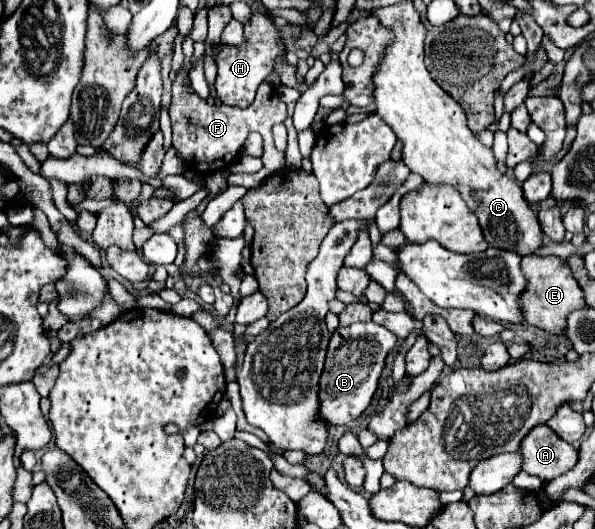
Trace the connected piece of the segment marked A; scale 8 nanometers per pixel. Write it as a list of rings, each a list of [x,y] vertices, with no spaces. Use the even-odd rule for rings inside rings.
[[[546,424],[536,426],[520,444],[520,454],[524,458],[522,470],[550,482],[564,472],[572,470],[578,462],[578,450],[560,440]]]

